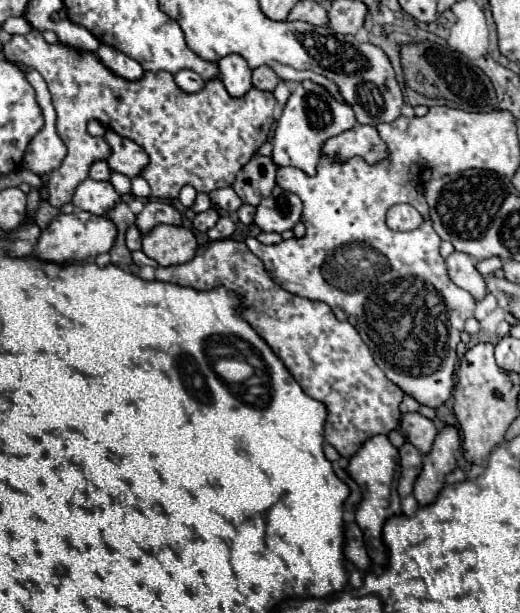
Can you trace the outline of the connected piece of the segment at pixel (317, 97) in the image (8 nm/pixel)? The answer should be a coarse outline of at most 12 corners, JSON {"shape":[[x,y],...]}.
{"shape":[[302,81],[272,139],[272,161],[316,175],[326,139],[356,125],[352,107]]}

